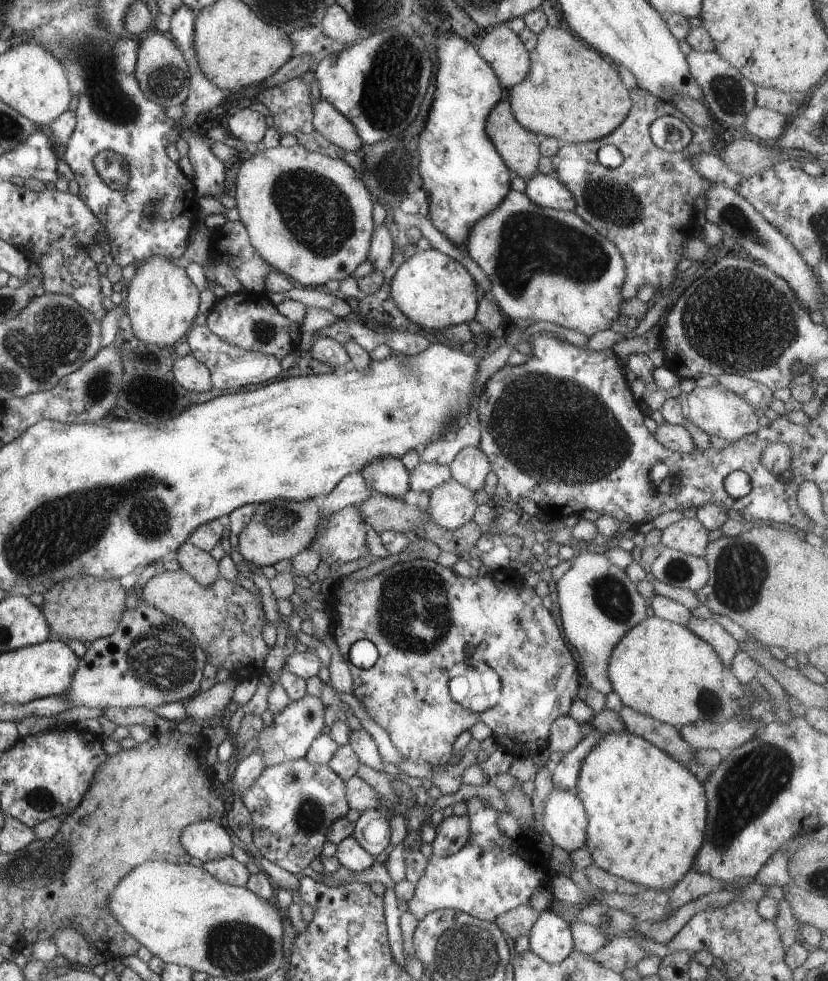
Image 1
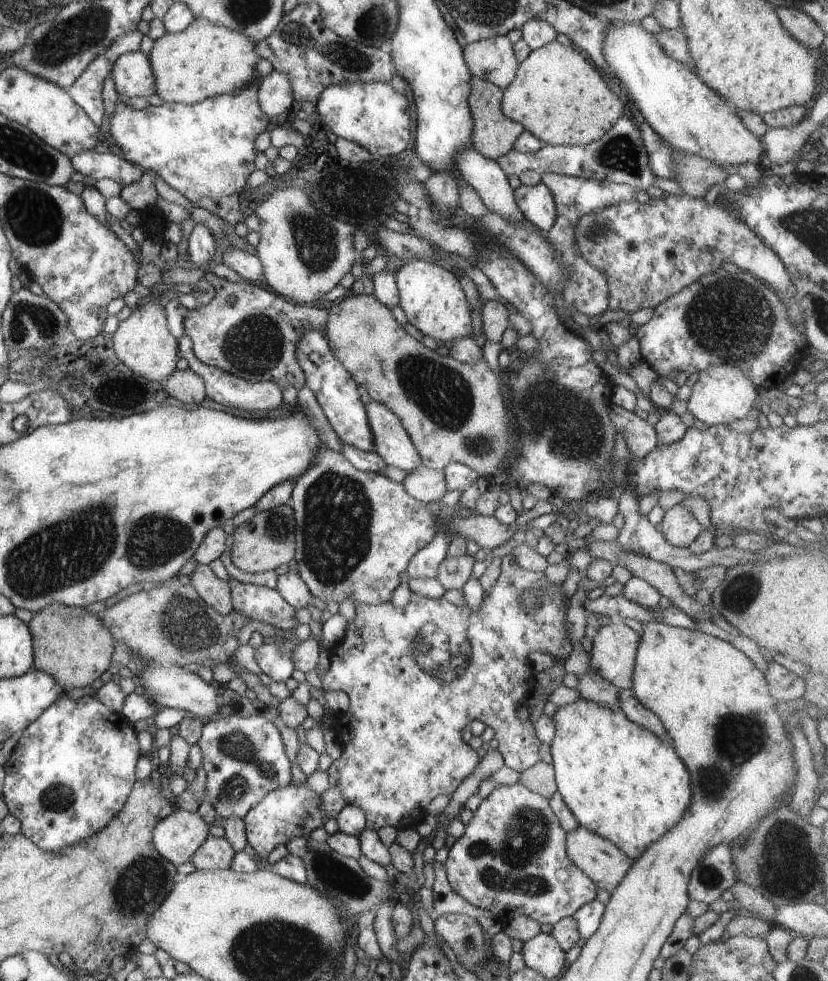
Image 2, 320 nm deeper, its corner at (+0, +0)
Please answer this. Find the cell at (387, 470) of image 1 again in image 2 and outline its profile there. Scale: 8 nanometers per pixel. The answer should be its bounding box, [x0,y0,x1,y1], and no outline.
[295,329,374,451]

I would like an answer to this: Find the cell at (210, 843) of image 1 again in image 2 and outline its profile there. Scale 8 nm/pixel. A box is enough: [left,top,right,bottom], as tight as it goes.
[153,809,210,867]

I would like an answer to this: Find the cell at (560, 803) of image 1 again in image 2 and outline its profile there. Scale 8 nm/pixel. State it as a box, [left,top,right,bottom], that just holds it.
[567,827,632,894]

